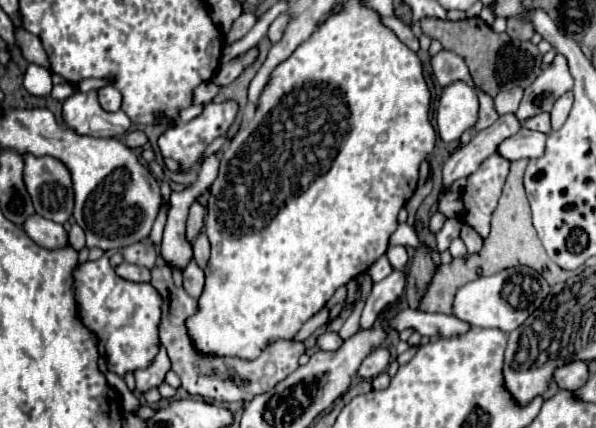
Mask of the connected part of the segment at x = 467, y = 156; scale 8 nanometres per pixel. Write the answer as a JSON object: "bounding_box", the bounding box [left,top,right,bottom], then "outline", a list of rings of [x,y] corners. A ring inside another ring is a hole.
{"bounding_box":[442,113,520,191],"outline":[[[510,113],[506,117],[500,117],[494,125],[490,125],[484,131],[478,131],[472,135],[472,141],[452,153],[448,161],[442,167],[442,191],[448,191],[454,181],[472,175],[478,165],[494,155],[494,149],[498,147],[498,141],[504,141],[506,137],[514,135],[520,129],[520,121]]]}

